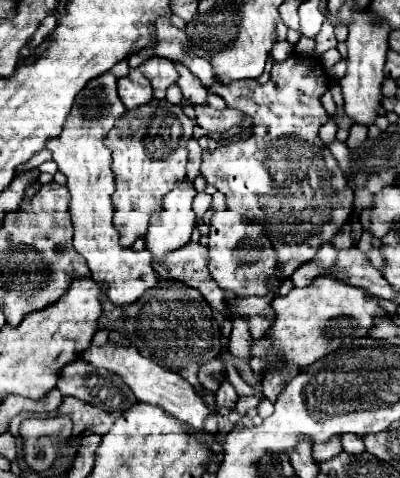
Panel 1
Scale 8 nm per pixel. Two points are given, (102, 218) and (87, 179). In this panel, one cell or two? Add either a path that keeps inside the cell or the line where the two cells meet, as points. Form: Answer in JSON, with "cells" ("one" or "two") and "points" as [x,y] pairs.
{"cells":"one","points":[[93,198]]}

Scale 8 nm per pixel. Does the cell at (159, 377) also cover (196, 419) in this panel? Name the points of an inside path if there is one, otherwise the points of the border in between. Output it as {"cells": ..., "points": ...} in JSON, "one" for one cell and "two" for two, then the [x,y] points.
{"cells":"one","points":[[176,399]]}

